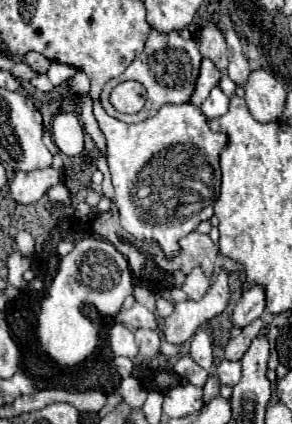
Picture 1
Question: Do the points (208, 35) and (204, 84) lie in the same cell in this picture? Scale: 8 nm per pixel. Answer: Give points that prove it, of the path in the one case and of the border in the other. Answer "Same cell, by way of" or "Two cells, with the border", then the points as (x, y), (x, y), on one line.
Two cells, with the border (202, 57), (209, 58), (209, 60), (212, 60), (215, 63), (215, 66), (217, 66), (217, 68), (220, 68), (224, 72)

